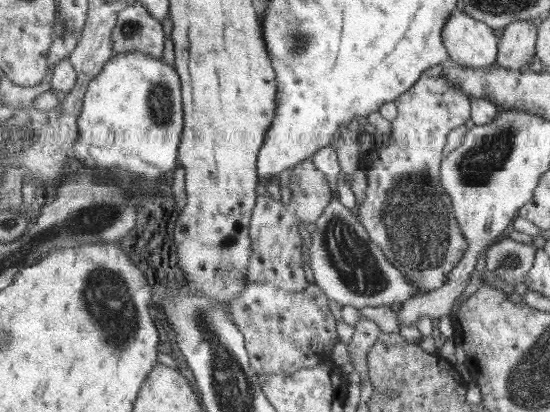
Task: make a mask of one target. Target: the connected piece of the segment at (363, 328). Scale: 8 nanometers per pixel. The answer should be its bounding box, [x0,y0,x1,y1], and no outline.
[348,317,380,381]

